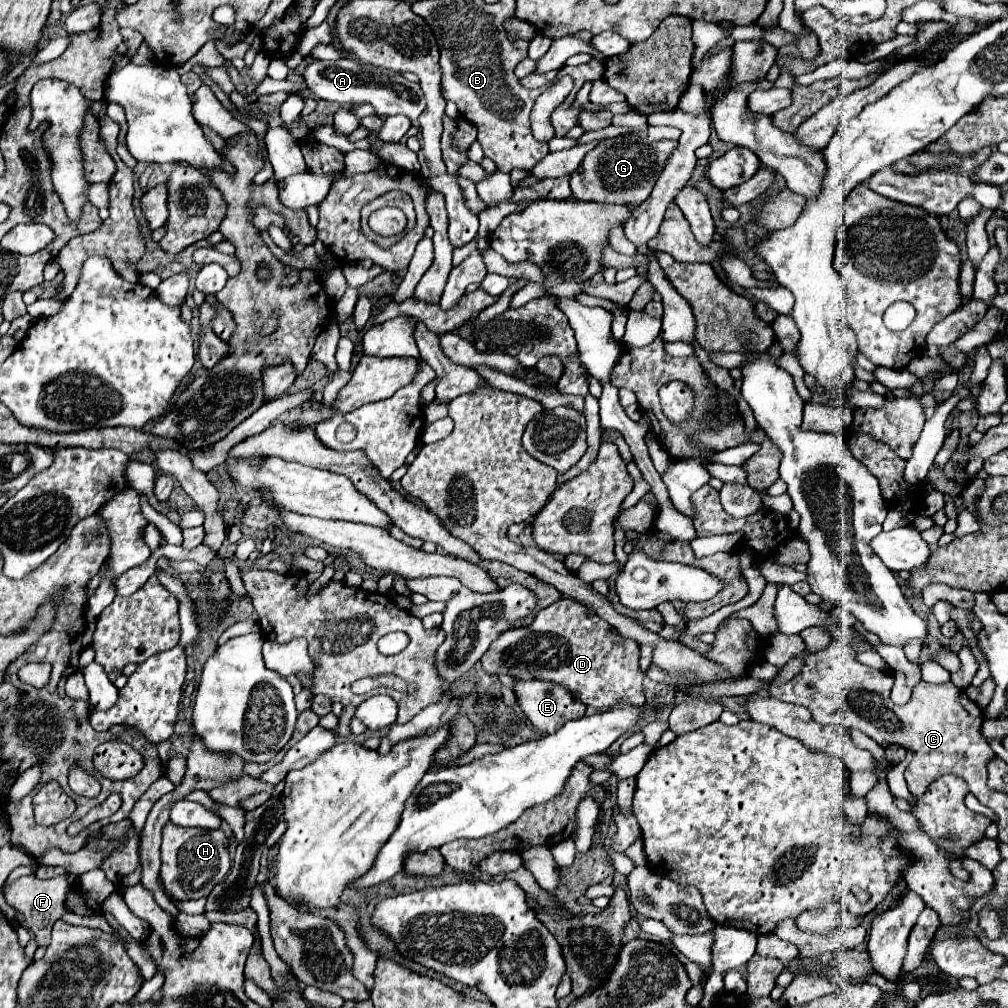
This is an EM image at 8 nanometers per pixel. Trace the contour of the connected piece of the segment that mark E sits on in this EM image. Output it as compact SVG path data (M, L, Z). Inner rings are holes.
M517 680L515 694L527 720L543 734L555 732L561 724L565 724L565 720L577 720L585 716L587 710L585 704L569 696L567 688L555 684L541 684L539 680Z

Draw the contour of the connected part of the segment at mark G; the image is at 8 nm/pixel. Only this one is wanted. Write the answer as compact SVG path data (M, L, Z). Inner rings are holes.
M621 134L601 140L581 162L581 170L569 174L573 196L579 200L597 200L611 204L641 204L653 190L655 180L665 168L666 160L677 148L675 140L651 142L645 134Z

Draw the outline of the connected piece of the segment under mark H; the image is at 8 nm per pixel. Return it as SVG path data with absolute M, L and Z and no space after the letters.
M167 822L163 828L161 862L163 886L175 900L197 900L209 896L231 868L227 838L221 830L177 828L171 822Z

